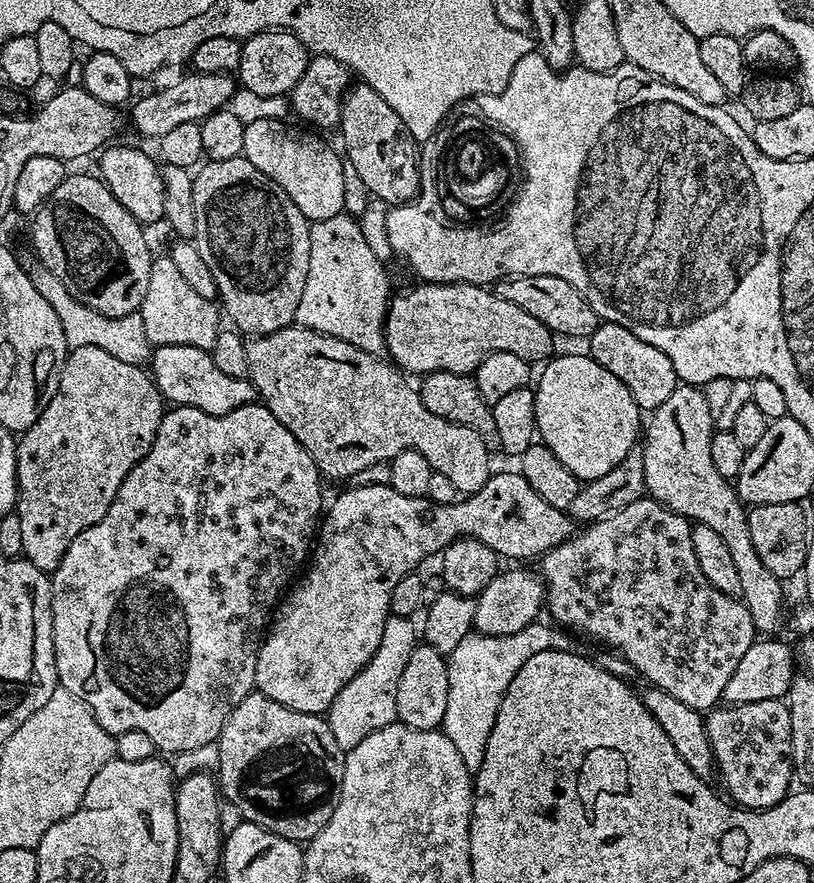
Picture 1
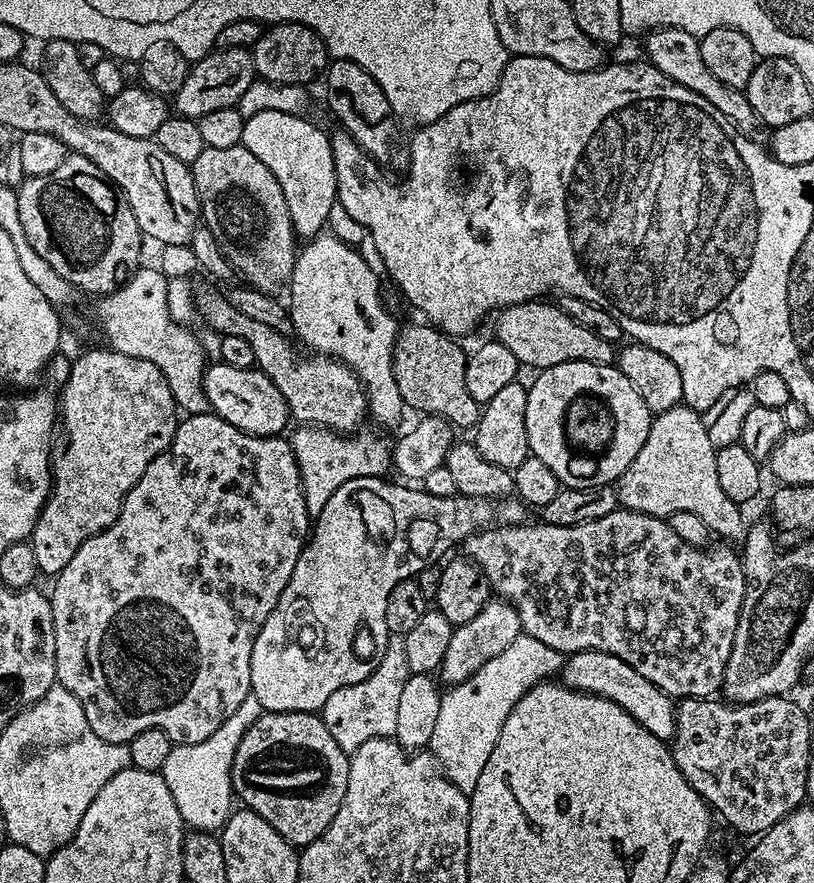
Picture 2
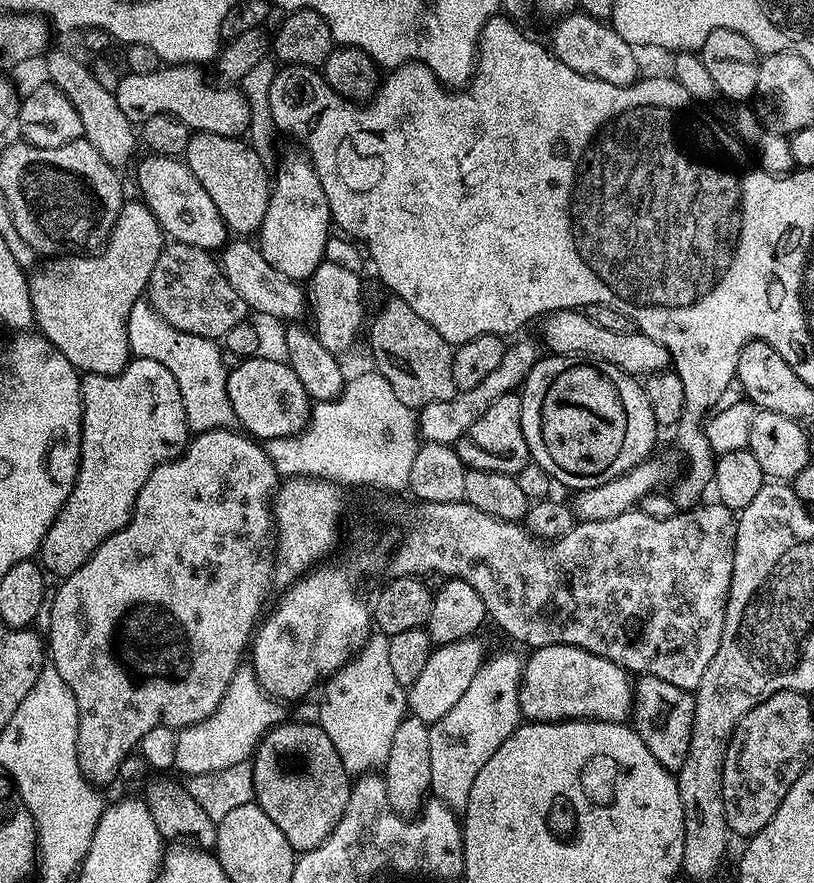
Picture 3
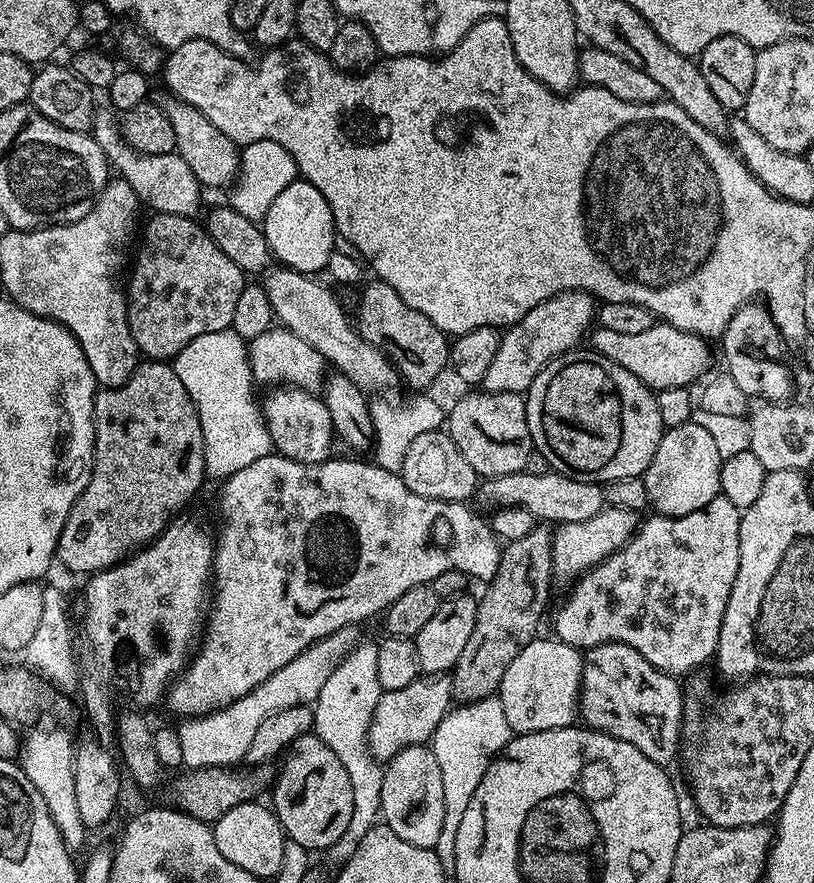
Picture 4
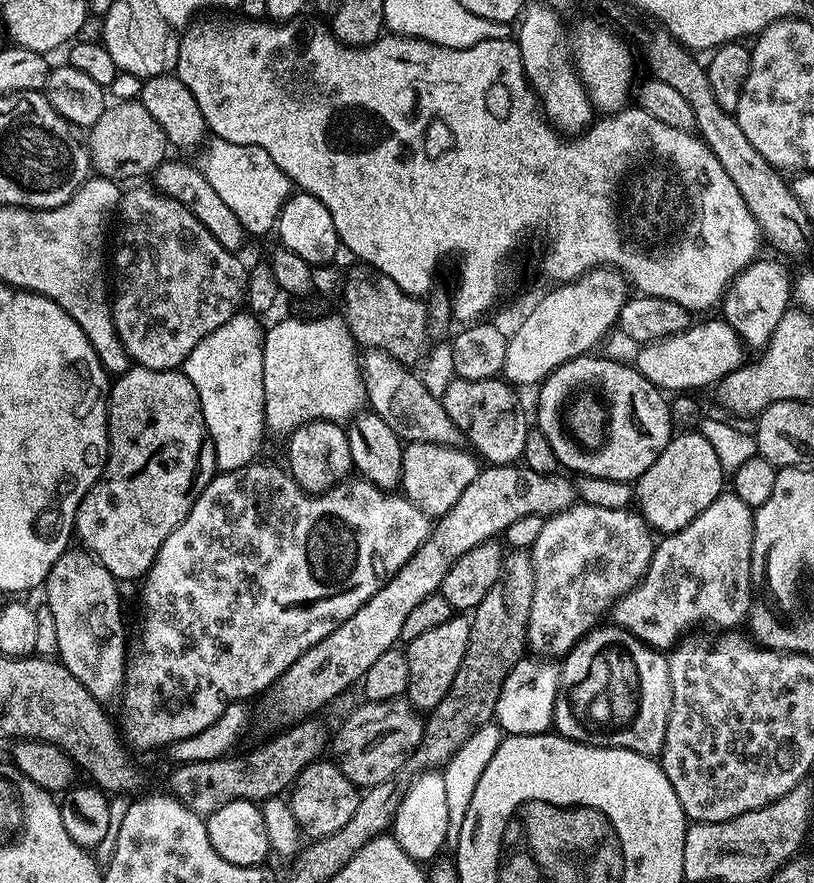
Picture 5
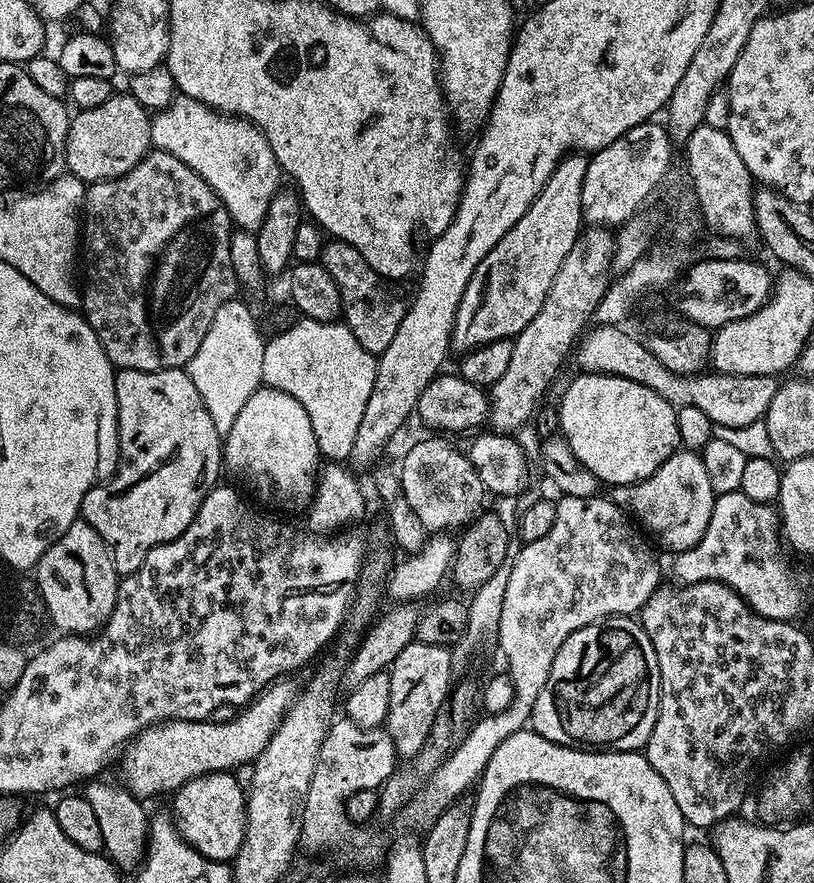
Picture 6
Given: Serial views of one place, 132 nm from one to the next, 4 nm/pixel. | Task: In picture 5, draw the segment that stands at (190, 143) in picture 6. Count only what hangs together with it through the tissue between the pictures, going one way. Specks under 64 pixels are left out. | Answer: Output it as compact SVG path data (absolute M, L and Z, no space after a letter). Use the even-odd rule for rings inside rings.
M215 138L203 145L204 153L200 156L198 167L206 182L214 186L214 190L230 210L242 222L245 233L249 237L264 236L275 229L276 220L280 217L282 206L287 202L294 185L288 176L266 150L258 146L246 146L238 142L226 142Z

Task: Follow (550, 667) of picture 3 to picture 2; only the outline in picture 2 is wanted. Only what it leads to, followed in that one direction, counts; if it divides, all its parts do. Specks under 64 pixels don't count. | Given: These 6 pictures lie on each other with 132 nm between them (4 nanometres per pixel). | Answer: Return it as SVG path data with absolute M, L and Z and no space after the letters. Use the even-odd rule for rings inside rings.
M602 651L571 653L561 668L560 680L567 688L606 697L607 700L622 706L622 710L626 710L626 714L630 714L630 718L634 718L634 722L638 722L643 728L650 730L650 734L654 734L654 738L668 742L676 733L677 705L674 703L673 697L663 692L658 686L654 686L654 682L650 682L650 678L642 678L642 674L638 674L638 670L634 670L634 666L626 666L626 662L622 662L622 658L617 658L612 654L603 654Z

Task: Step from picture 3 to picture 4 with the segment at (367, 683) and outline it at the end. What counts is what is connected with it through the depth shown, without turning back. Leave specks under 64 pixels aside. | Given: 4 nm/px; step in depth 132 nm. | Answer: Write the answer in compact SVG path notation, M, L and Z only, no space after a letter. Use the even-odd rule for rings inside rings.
M361 642L344 657L344 660L326 678L326 686L322 686L322 694L318 694L314 705L314 734L334 754L338 754L338 762L346 766L346 775L350 777L350 790L354 790L354 814L350 818L350 826L346 826L346 834L334 842L326 850L326 856L342 866L358 850L362 838L370 829L375 828L382 813L382 778L384 768L381 761L373 760L366 743L368 727L374 718L374 710L378 706L381 694L378 682L378 650L376 644Z

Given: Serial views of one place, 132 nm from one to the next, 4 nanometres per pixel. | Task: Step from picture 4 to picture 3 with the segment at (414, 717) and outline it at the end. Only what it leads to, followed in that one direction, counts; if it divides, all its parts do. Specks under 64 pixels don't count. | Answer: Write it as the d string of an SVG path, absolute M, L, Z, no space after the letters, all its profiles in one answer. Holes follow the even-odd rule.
M467 636L449 644L433 647L430 658L426 658L422 674L418 674L416 681L406 688L411 715L430 726L458 703L458 698L466 694L470 681L473 680L474 674L478 674L482 663L478 641L476 636Z

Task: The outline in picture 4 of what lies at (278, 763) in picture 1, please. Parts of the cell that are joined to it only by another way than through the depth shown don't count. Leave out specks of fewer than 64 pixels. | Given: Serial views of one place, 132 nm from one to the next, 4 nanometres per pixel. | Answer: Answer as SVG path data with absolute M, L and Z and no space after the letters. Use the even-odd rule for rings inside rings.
M315 734L298 737L289 744L280 761L280 772L278 768L271 785L270 807L284 828L285 837L300 848L327 850L334 846L346 834L346 826L350 826L354 814L354 790L350 790L346 766Z

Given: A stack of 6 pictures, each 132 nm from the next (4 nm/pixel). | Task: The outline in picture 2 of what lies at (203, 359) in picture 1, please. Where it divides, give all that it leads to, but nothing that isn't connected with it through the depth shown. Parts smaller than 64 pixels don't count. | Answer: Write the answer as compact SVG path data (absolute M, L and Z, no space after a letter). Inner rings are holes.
M209 363L204 369L203 382L209 409L215 415L221 416L226 422L230 422L230 426L234 426L246 434L251 436L278 436L285 431L283 428L290 424L286 398L282 398L282 390L278 390L278 386L274 386L274 382L270 382L270 378L266 378L266 374L255 366L235 368L221 363Z

